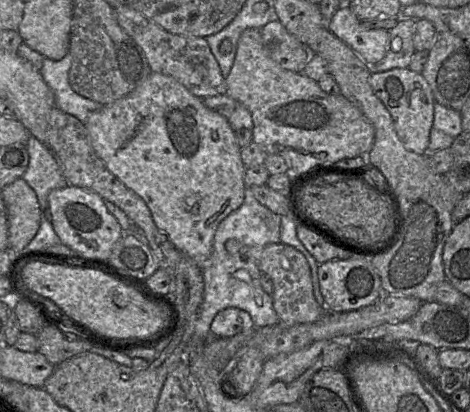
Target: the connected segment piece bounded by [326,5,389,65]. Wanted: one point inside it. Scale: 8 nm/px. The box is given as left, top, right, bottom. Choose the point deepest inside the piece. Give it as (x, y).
(370, 44)

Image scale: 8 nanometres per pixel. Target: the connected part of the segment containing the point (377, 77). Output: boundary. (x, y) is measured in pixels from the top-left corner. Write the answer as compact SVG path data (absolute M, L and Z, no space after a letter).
M395 68L371 73L369 83L376 97L390 113L404 147L419 155L429 154L428 145L433 128L435 99L423 75L409 68Z

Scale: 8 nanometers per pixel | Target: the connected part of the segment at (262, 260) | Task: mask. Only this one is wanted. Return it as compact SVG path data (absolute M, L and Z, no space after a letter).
M235 240L225 242L225 249L229 254L245 254L245 257L253 257L262 274L268 275L273 282L273 307L279 317L279 325L293 326L304 323L313 323L320 320L327 309L321 307L313 294L311 269L305 256L294 247L279 243L265 246L246 247Z

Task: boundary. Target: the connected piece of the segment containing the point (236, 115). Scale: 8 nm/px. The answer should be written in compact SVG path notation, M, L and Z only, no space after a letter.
M225 95L206 97L204 105L227 119L234 131L253 128L251 113L241 103Z

